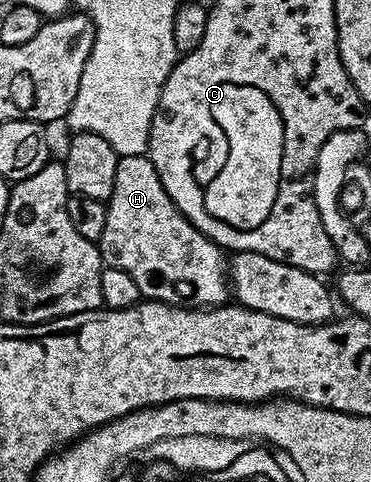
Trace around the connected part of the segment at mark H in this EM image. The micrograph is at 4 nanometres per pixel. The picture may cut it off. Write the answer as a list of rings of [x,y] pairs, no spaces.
[[[147,155],[120,157],[118,170],[114,174],[114,190],[106,203],[108,206],[106,210],[106,230],[102,230],[102,238],[98,242],[101,261],[103,261],[107,267],[126,270],[126,274],[130,274],[130,278],[134,278],[134,282],[138,285],[138,290],[144,300],[157,300],[163,304],[178,304],[182,308],[215,308],[229,303],[230,281],[228,279],[228,265],[226,263],[225,249],[221,248],[219,244],[215,244],[209,236],[202,235],[201,232],[181,214],[178,210],[178,206],[174,206],[170,194],[166,194],[166,190],[162,186],[162,178],[158,178],[158,170],[154,170],[154,162],[150,162]]]

